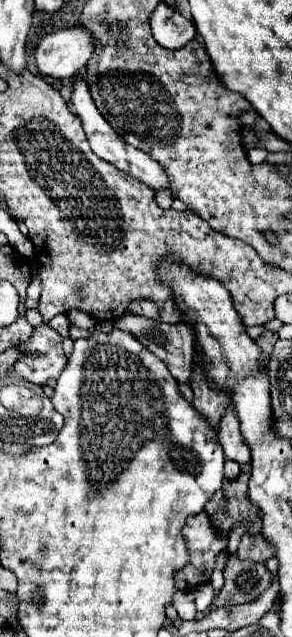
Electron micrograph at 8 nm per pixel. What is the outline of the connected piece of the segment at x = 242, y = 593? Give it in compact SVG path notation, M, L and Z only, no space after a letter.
M237 554L229 556L223 574L225 586L219 598L213 600L213 608L253 602L271 584L271 574L263 562L239 560Z

